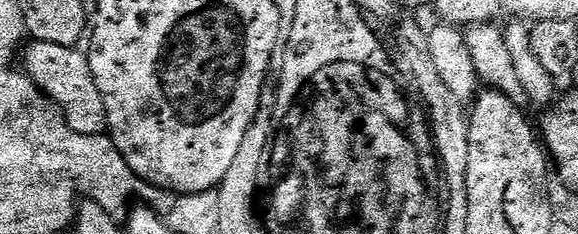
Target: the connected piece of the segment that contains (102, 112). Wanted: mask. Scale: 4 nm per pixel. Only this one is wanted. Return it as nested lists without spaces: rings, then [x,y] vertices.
[[[32,40],[23,51],[22,66],[44,95],[64,111],[66,124],[70,124],[74,132],[94,136],[107,131],[106,104],[98,92],[98,84],[94,84],[94,72],[90,72],[88,56],[83,49]]]

